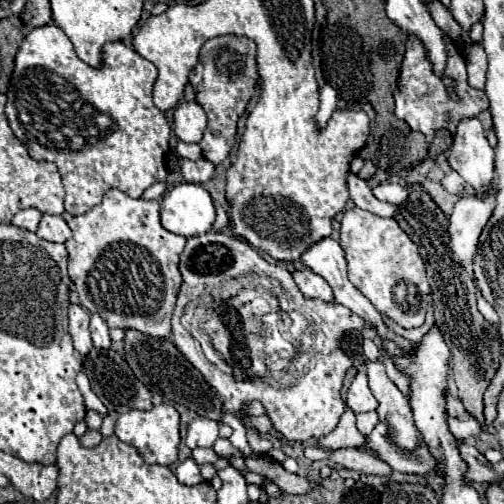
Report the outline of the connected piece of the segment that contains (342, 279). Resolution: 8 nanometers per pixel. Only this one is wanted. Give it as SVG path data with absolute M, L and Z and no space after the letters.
M325 237L325 239L313 243L313 245L299 257L299 261L305 263L309 269L313 269L317 275L321 275L321 277L331 285L337 303L349 307L353 313L357 313L357 315L369 319L371 323L375 323L375 325L377 325L377 335L379 335L379 337L381 337L381 335L393 335L393 339L397 339L397 333L393 333L391 329L387 329L387 327L383 325L381 313L379 313L379 311L377 311L377 309L375 309L375 307L355 289L355 287L353 287L353 283L349 283L349 279L347 279L347 261L345 261L345 253L343 253L341 245L339 245L335 239Z

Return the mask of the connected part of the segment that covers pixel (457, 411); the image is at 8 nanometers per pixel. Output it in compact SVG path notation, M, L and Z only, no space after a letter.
M451 391L447 393L447 411L449 411L449 415L451 415L451 417L465 413L465 407L463 407L461 399L459 399L455 393L451 393Z

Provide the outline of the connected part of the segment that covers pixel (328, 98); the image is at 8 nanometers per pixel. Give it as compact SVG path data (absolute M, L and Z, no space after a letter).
M325 83L321 87L321 107L319 107L319 113L317 113L319 127L325 127L325 123L329 121L329 117L335 111L335 107L337 107L337 93L329 83Z

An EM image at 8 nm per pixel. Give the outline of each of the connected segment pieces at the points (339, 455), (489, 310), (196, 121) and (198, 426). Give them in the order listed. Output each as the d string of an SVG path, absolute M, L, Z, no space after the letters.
M307 447L305 457L313 461L333 461L337 465L343 465L347 469L357 469L367 475L385 475L389 477L393 469L387 463L381 463L375 455L369 455L369 451L361 449L337 449L337 451L325 451L321 447Z
M477 293L477 299L479 299L479 311L481 311L481 315L483 315L485 319L489 319L493 325L497 325L497 323L499 323L499 317L497 317L495 309L493 309L485 299L483 299L481 293Z
M183 101L175 107L175 133L185 143L199 143L207 127L207 115L197 101Z
M195 417L187 427L187 439L185 439L187 447L189 449L213 447L215 439L219 437L217 429L219 429L219 425L215 421L205 419L205 417Z

